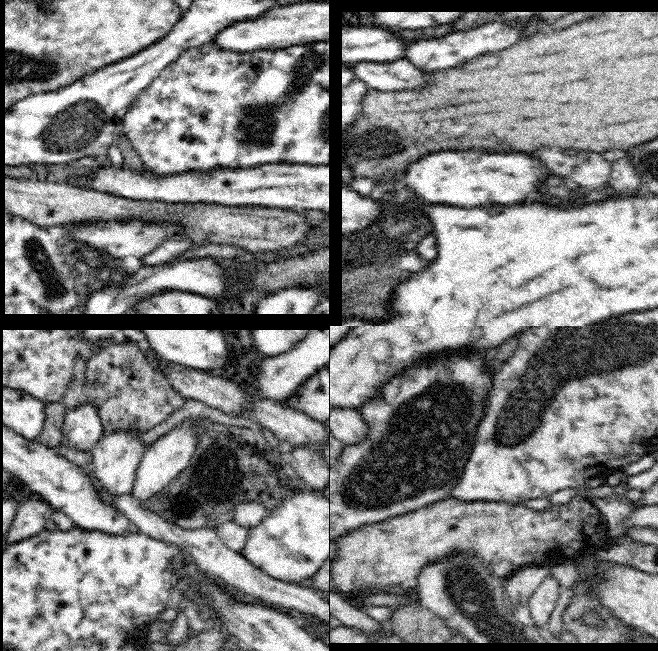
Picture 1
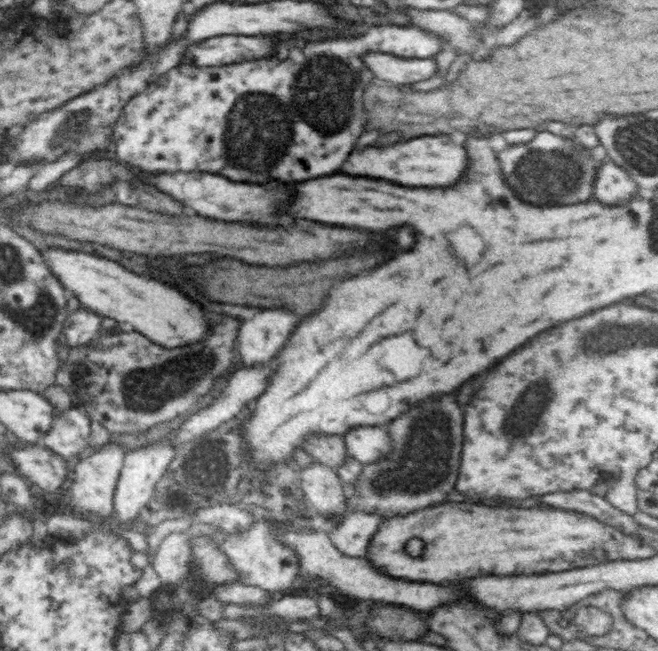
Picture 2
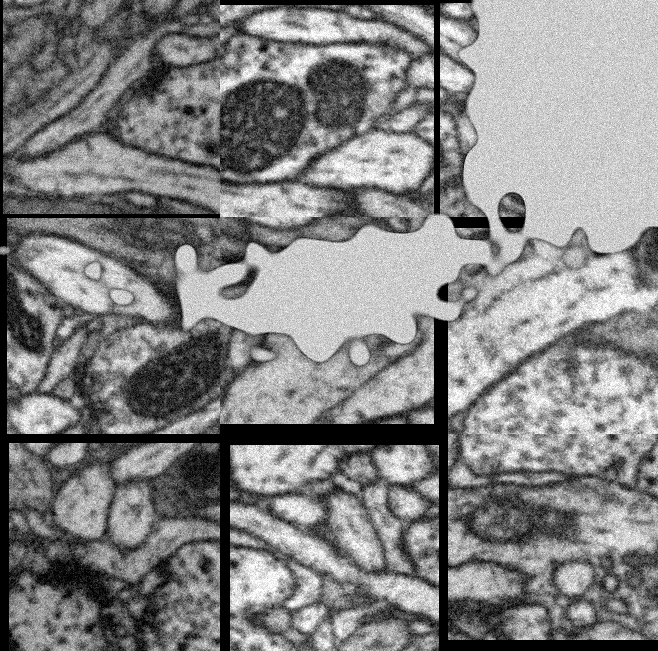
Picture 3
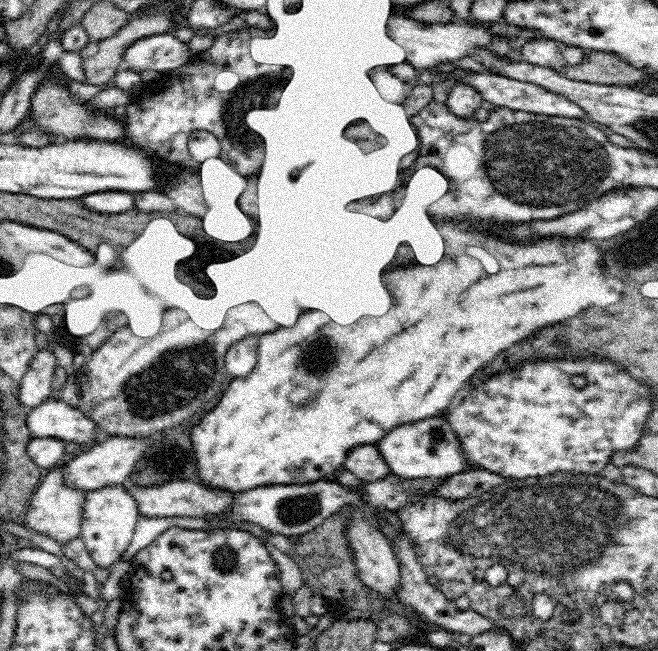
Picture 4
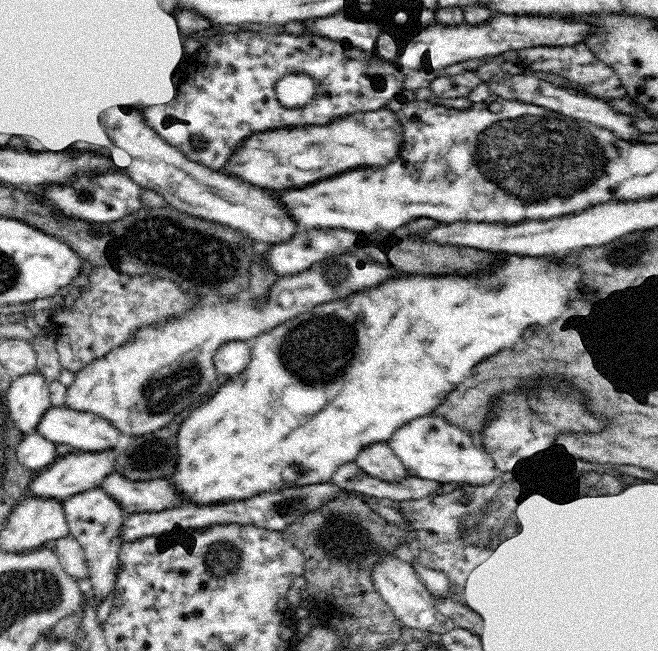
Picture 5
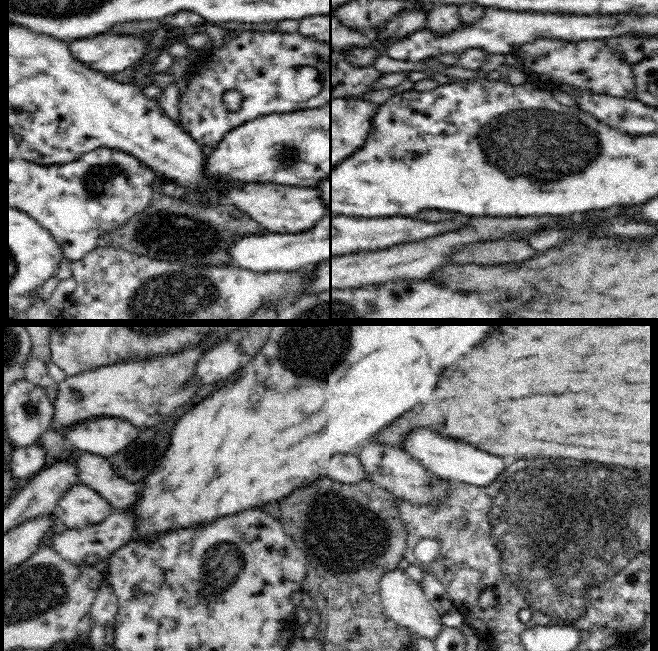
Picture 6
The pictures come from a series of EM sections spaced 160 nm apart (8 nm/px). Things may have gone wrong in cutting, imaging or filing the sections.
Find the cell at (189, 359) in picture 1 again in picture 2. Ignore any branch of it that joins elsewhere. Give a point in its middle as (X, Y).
(167, 317)

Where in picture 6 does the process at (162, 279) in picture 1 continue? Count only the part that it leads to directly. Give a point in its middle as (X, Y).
(28, 412)

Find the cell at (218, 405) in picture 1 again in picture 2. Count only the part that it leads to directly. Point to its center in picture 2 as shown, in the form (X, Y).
(329, 450)

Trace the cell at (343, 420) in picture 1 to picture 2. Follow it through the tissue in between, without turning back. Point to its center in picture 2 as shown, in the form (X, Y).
(367, 445)

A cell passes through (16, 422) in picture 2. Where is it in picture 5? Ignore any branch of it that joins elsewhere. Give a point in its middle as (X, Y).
(81, 429)

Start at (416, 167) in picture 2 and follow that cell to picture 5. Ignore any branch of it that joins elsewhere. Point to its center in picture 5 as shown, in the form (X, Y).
(288, 158)

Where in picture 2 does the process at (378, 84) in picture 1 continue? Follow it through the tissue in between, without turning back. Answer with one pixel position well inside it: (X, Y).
(390, 69)

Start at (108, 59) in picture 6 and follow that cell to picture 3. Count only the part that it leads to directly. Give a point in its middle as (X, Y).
(179, 50)

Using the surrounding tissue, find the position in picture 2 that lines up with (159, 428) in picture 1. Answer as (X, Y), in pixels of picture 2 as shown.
(156, 424)

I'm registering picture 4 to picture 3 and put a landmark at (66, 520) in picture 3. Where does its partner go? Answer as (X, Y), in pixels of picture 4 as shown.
(57, 511)

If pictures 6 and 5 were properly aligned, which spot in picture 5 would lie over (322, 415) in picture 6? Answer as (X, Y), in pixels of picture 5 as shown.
(318, 414)

